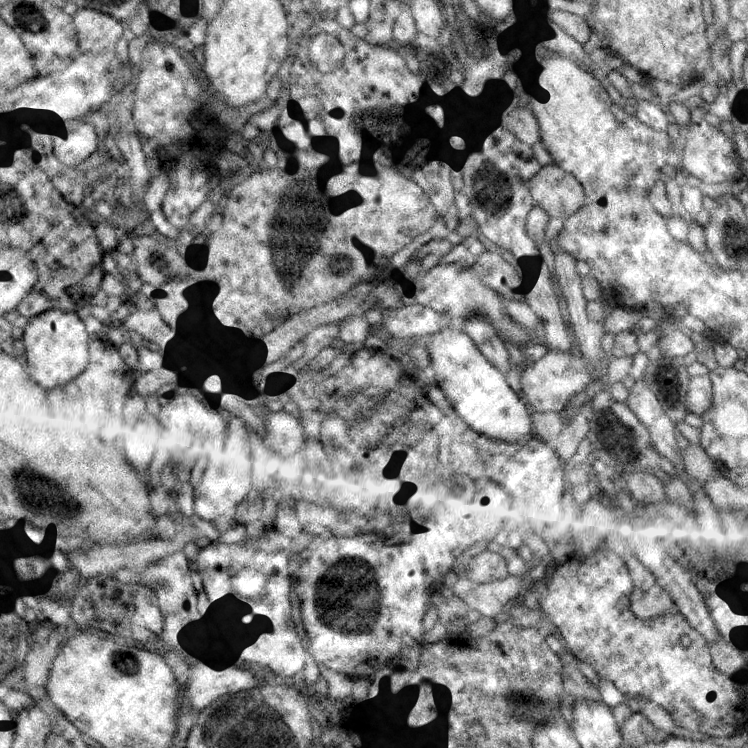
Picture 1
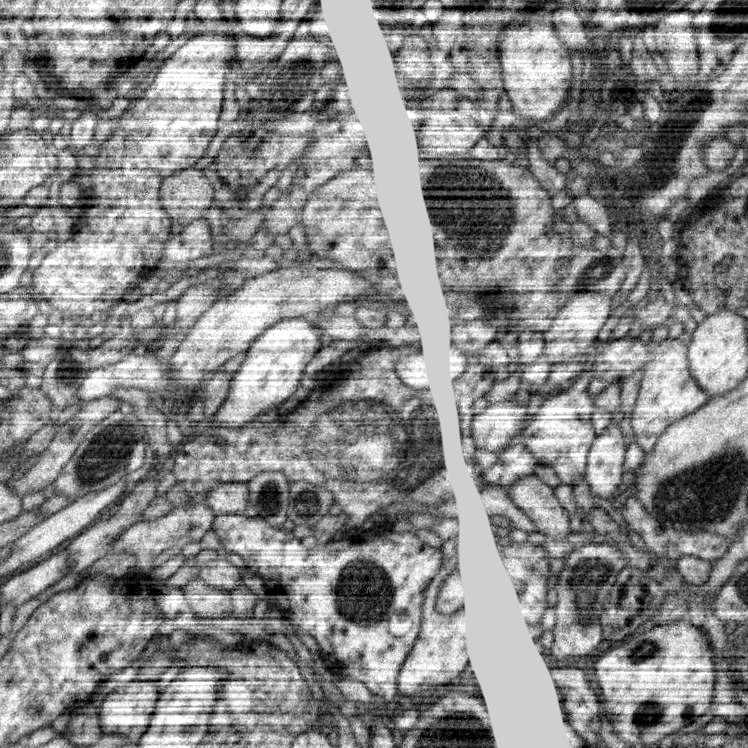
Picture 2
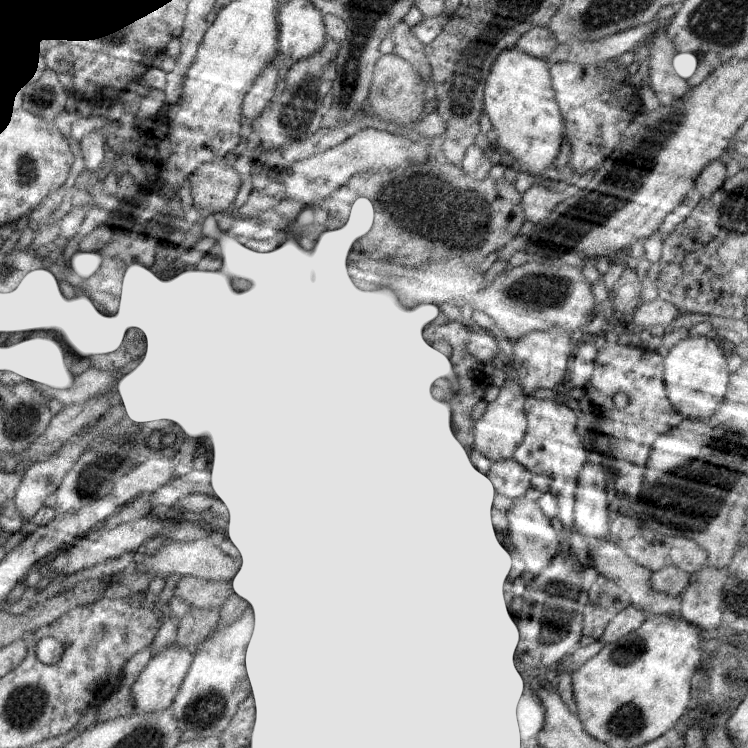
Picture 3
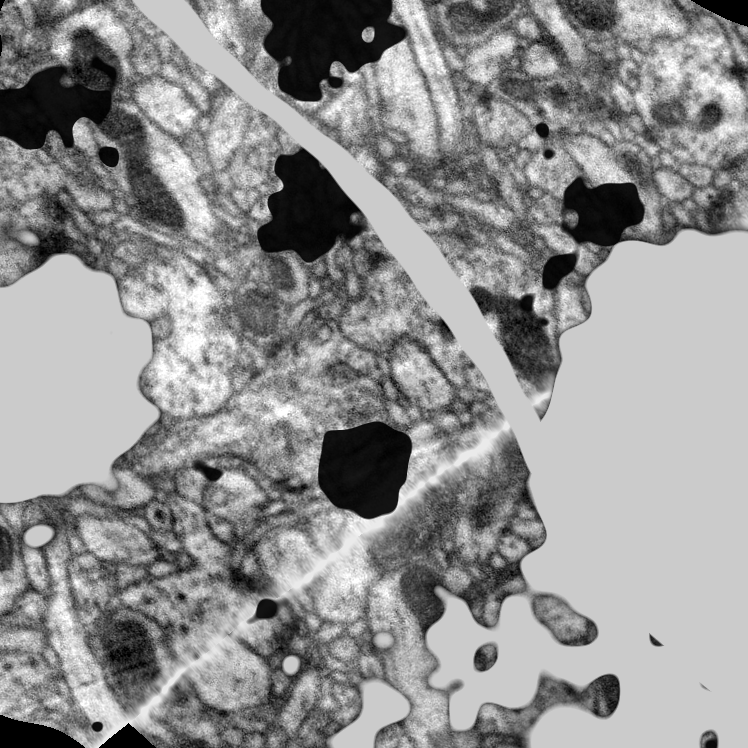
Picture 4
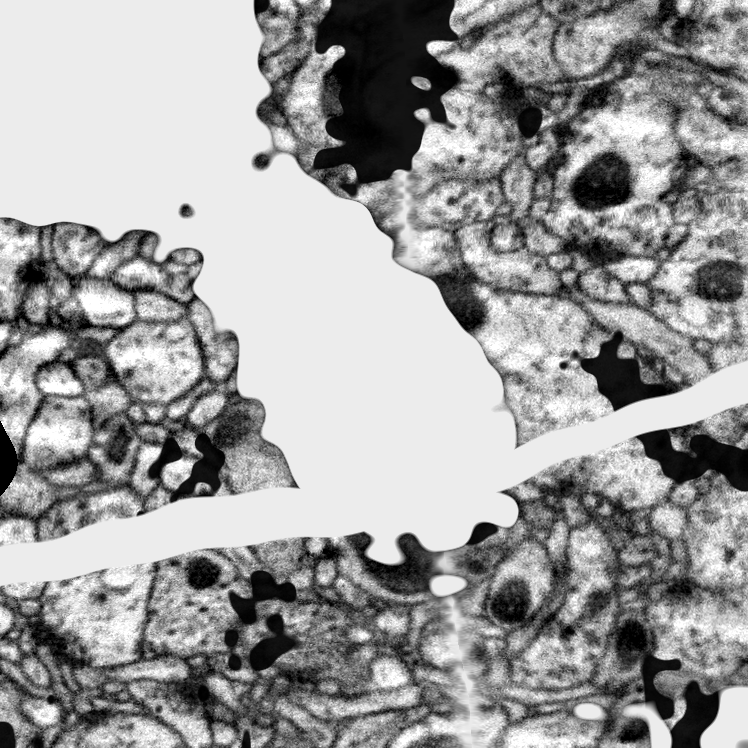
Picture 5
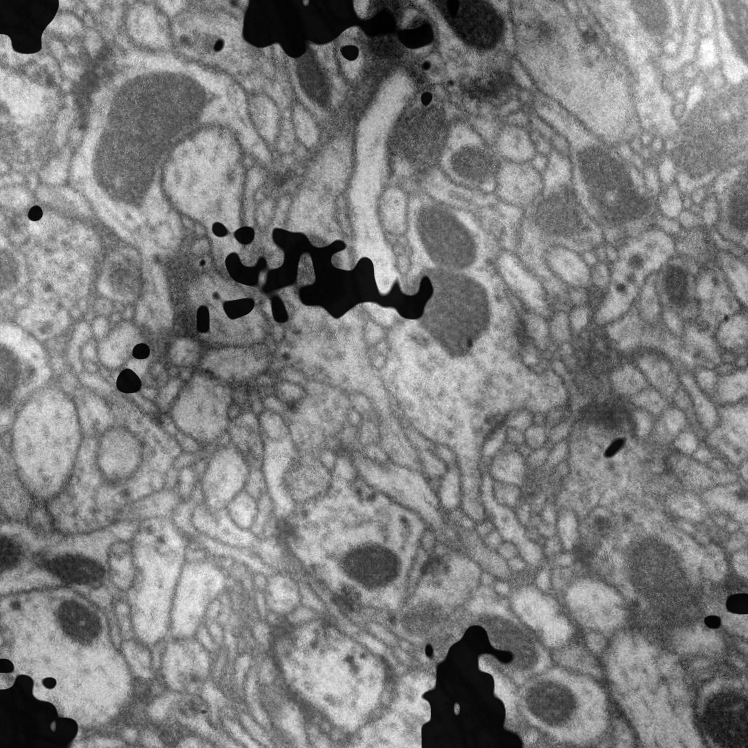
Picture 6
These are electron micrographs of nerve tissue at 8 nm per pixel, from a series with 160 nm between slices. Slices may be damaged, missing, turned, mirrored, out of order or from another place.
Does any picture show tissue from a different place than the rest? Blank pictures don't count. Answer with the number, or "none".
5

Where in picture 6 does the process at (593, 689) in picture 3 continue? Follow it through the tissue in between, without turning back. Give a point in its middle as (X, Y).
(57, 646)

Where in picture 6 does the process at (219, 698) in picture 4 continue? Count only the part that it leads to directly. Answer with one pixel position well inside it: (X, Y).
(46, 437)

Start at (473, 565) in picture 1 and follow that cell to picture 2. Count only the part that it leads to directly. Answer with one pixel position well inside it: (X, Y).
(220, 573)

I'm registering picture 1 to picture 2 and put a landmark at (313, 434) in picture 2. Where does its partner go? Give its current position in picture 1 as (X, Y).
(422, 430)

